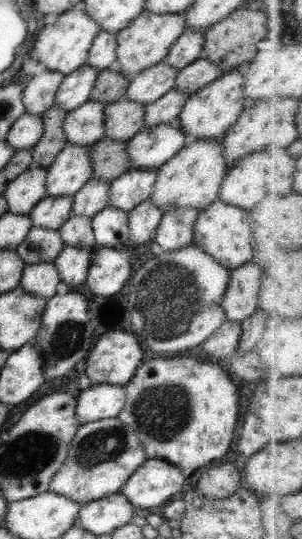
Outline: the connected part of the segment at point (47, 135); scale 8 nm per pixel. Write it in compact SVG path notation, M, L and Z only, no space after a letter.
M53 106L40 114L42 118L43 133L39 138L39 142L31 147L31 167L40 167L47 169L58 152L60 152L67 144L62 123L66 112L57 110Z

